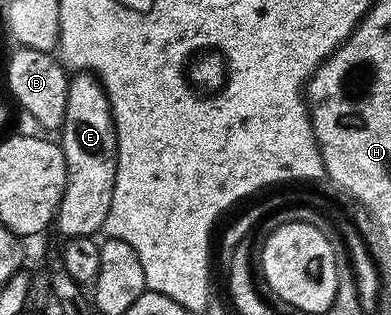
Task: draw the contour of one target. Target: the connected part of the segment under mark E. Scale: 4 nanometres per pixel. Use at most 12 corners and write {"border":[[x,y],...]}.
{"border":[[67,85],[67,186],[54,231],[94,237],[113,202],[117,130],[103,85]]}

